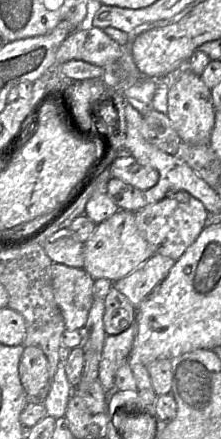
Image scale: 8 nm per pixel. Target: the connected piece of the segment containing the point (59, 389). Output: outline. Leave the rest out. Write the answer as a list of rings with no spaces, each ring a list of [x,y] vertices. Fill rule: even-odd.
[[[59,360],[55,375],[51,380],[49,392],[43,400],[47,415],[53,417],[55,420],[65,416],[68,401],[74,388],[66,376],[66,362]]]

